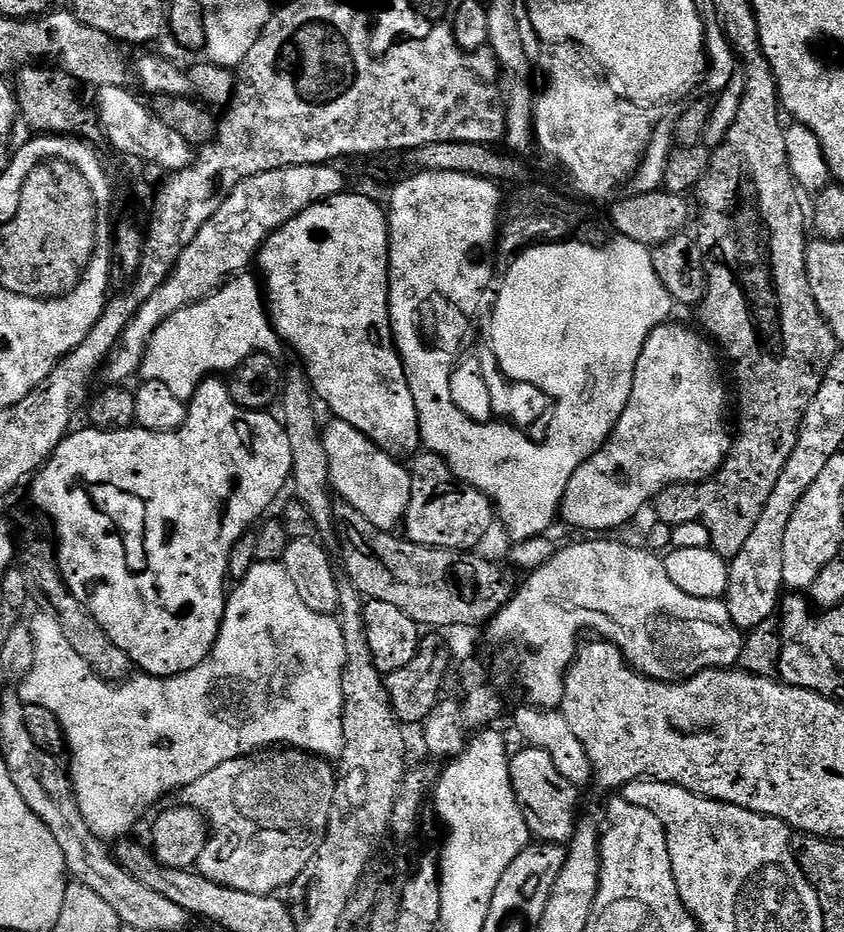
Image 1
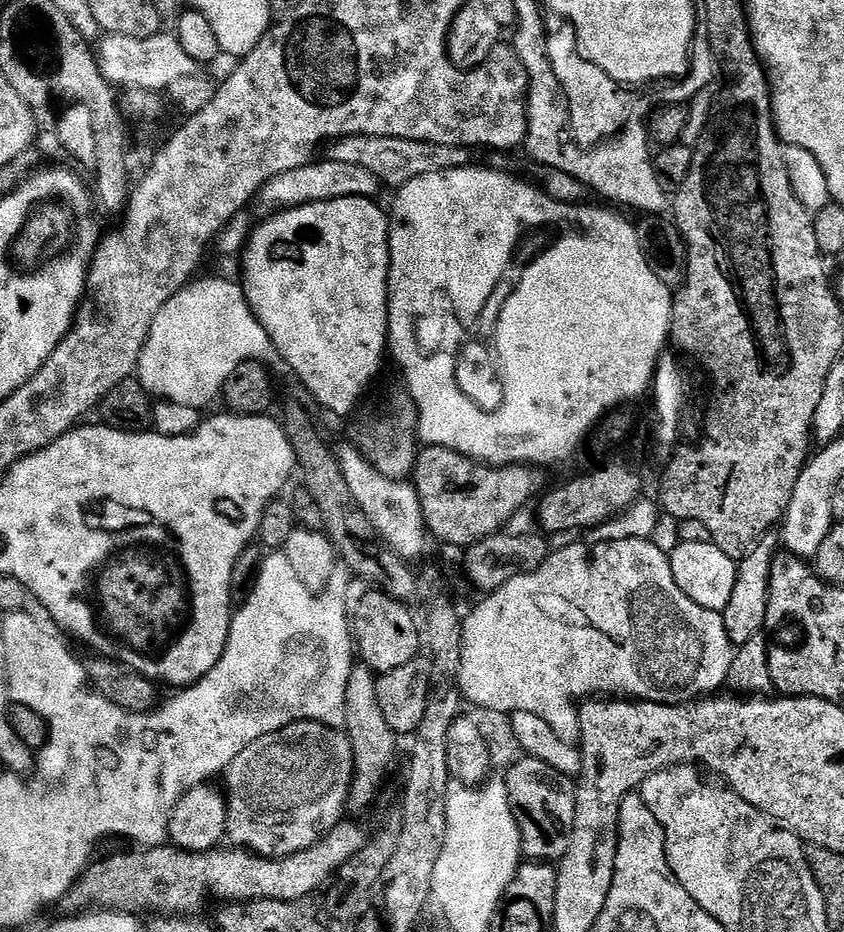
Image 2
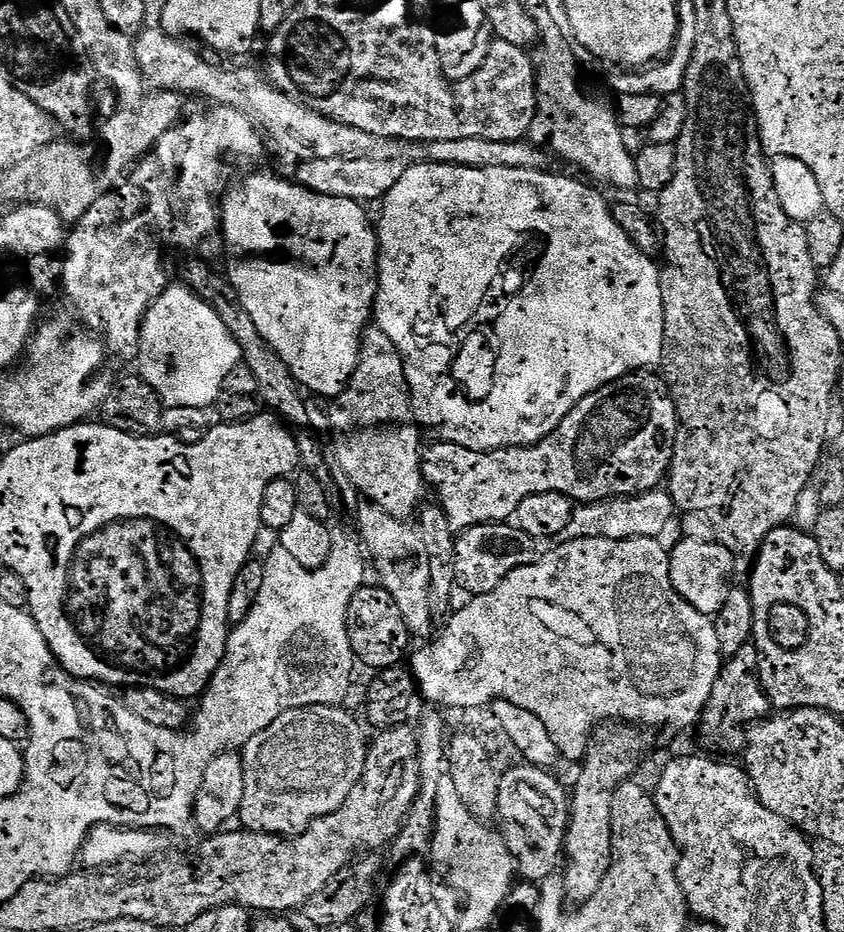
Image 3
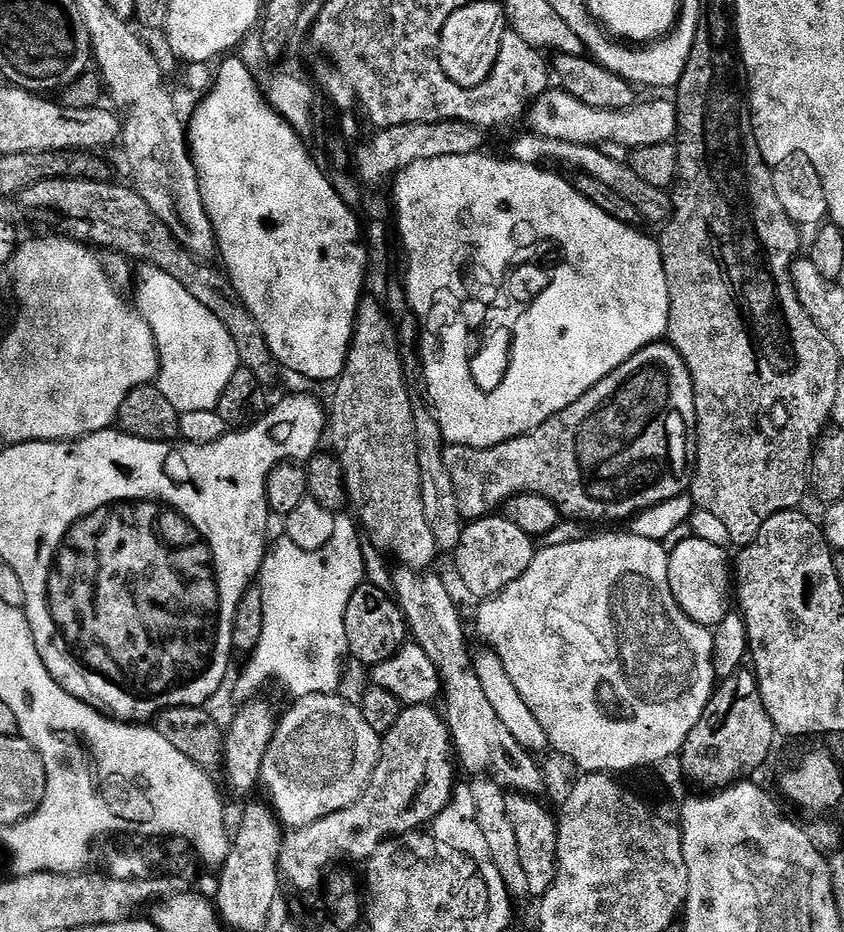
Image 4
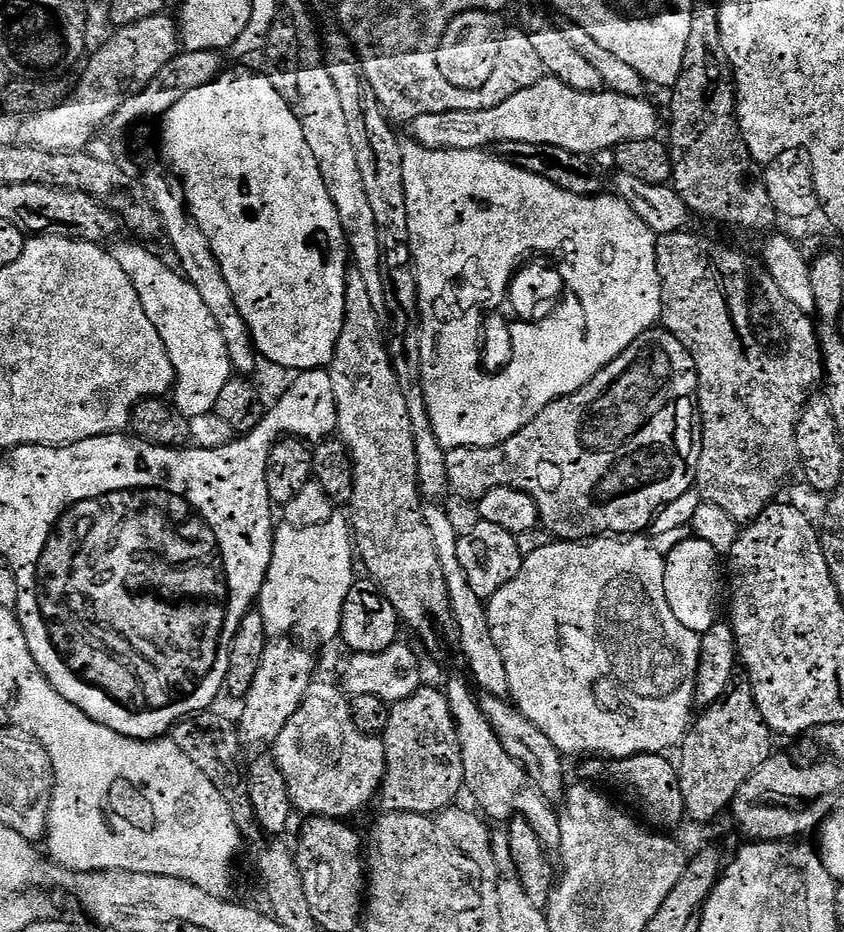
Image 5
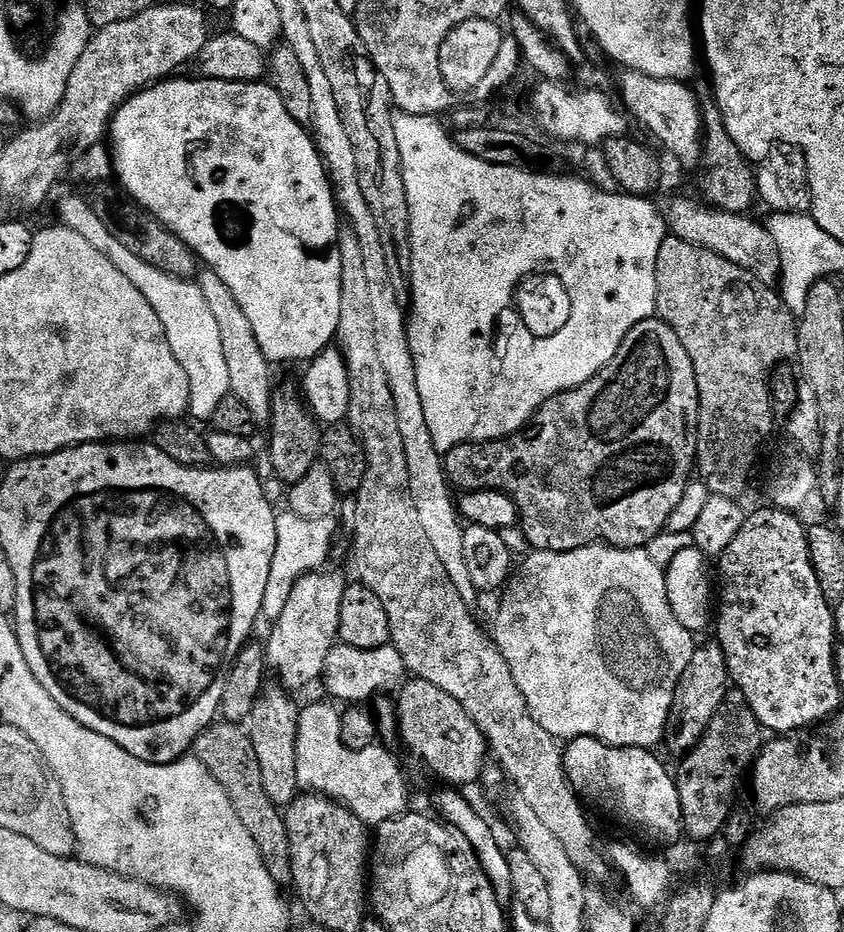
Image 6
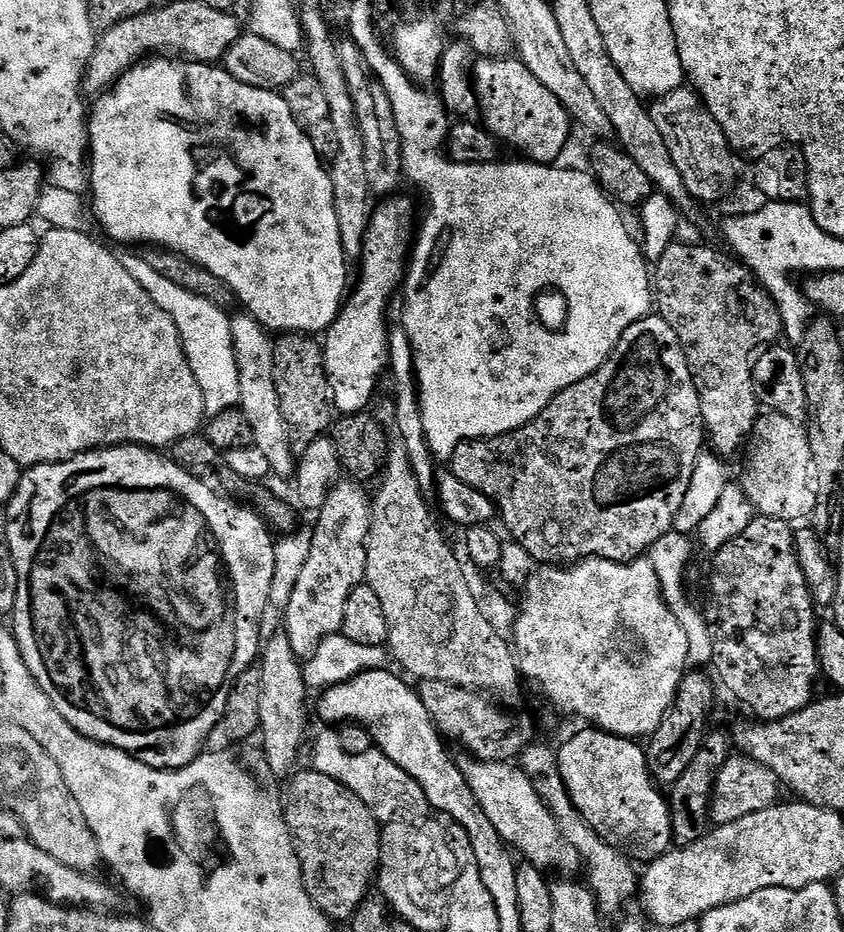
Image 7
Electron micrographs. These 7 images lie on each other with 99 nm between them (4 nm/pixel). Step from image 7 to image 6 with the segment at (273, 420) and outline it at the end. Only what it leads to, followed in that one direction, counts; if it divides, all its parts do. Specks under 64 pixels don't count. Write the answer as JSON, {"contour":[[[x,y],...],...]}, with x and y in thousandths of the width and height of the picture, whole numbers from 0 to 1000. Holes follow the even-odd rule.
{"contour":[[[248,286],[236,293],[235,304],[239,320],[244,320],[244,328],[249,328],[258,344],[258,358],[263,358],[263,380],[273,396],[274,424],[281,425],[291,436],[291,440],[301,444],[305,456],[316,456],[322,448],[323,392],[315,380],[310,380],[310,371],[306,371],[306,363],[301,359],[301,350],[296,350],[296,344],[291,342],[287,328],[282,328],[282,320],[277,320],[273,307],[268,307],[268,303],[263,303],[263,298],[258,298],[258,294],[254,294],[254,290]]]}

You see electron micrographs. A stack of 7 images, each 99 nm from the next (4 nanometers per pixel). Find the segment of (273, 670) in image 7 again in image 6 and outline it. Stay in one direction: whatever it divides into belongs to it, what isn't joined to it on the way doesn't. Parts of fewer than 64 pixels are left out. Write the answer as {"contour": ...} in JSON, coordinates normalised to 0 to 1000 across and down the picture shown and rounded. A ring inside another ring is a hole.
{"contour":[[[325,732],[314,735],[303,752],[294,781],[315,852],[331,867],[341,866],[351,857],[355,845],[352,839],[352,790],[357,759],[345,749],[333,735]]]}

